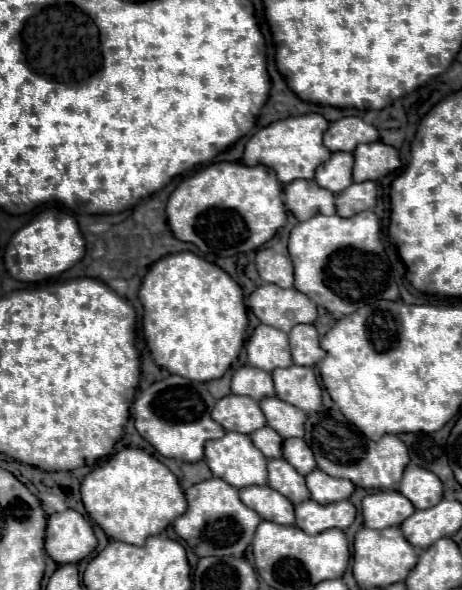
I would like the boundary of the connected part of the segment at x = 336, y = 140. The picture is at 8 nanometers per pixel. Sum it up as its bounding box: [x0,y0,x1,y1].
[324,117,378,151]

